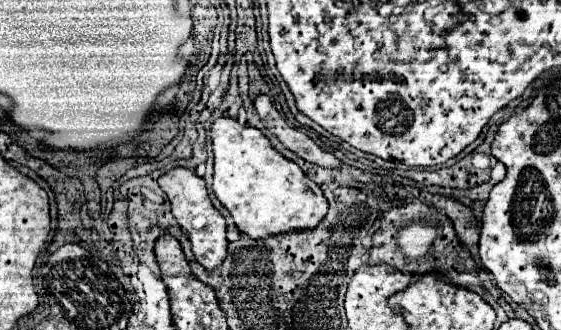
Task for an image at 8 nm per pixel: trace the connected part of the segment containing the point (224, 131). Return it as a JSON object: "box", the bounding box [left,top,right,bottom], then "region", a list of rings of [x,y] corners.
{"box":[210,116,328,238],"region":[[[222,116],[212,122],[210,128],[212,146],[214,146],[214,184],[212,190],[220,204],[232,214],[236,228],[248,238],[268,238],[274,234],[314,230],[328,212],[328,202],[318,184],[314,184],[304,172],[292,162],[286,160],[280,152],[270,146],[270,140],[252,126],[242,126],[238,120]]]}

